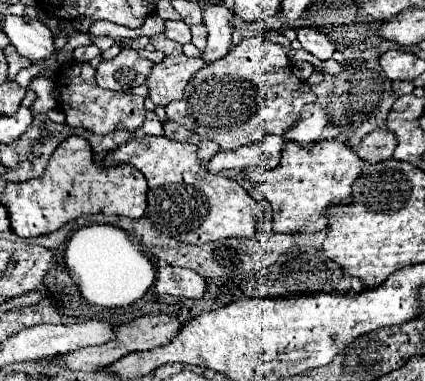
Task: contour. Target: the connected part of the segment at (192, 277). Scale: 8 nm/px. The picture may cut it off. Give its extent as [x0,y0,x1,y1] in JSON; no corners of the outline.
[154,265,206,299]

